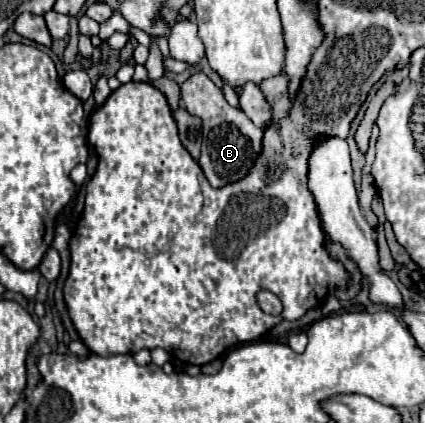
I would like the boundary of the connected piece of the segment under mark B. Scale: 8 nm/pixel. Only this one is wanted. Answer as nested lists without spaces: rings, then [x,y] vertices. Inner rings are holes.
[[[203,72],[191,74],[181,84],[181,102],[191,114],[203,120],[203,148],[199,156],[199,166],[205,172],[211,186],[221,188],[229,182],[243,178],[247,170],[253,166],[257,154],[261,152],[263,130],[257,128],[243,110],[229,106],[221,90]]]

